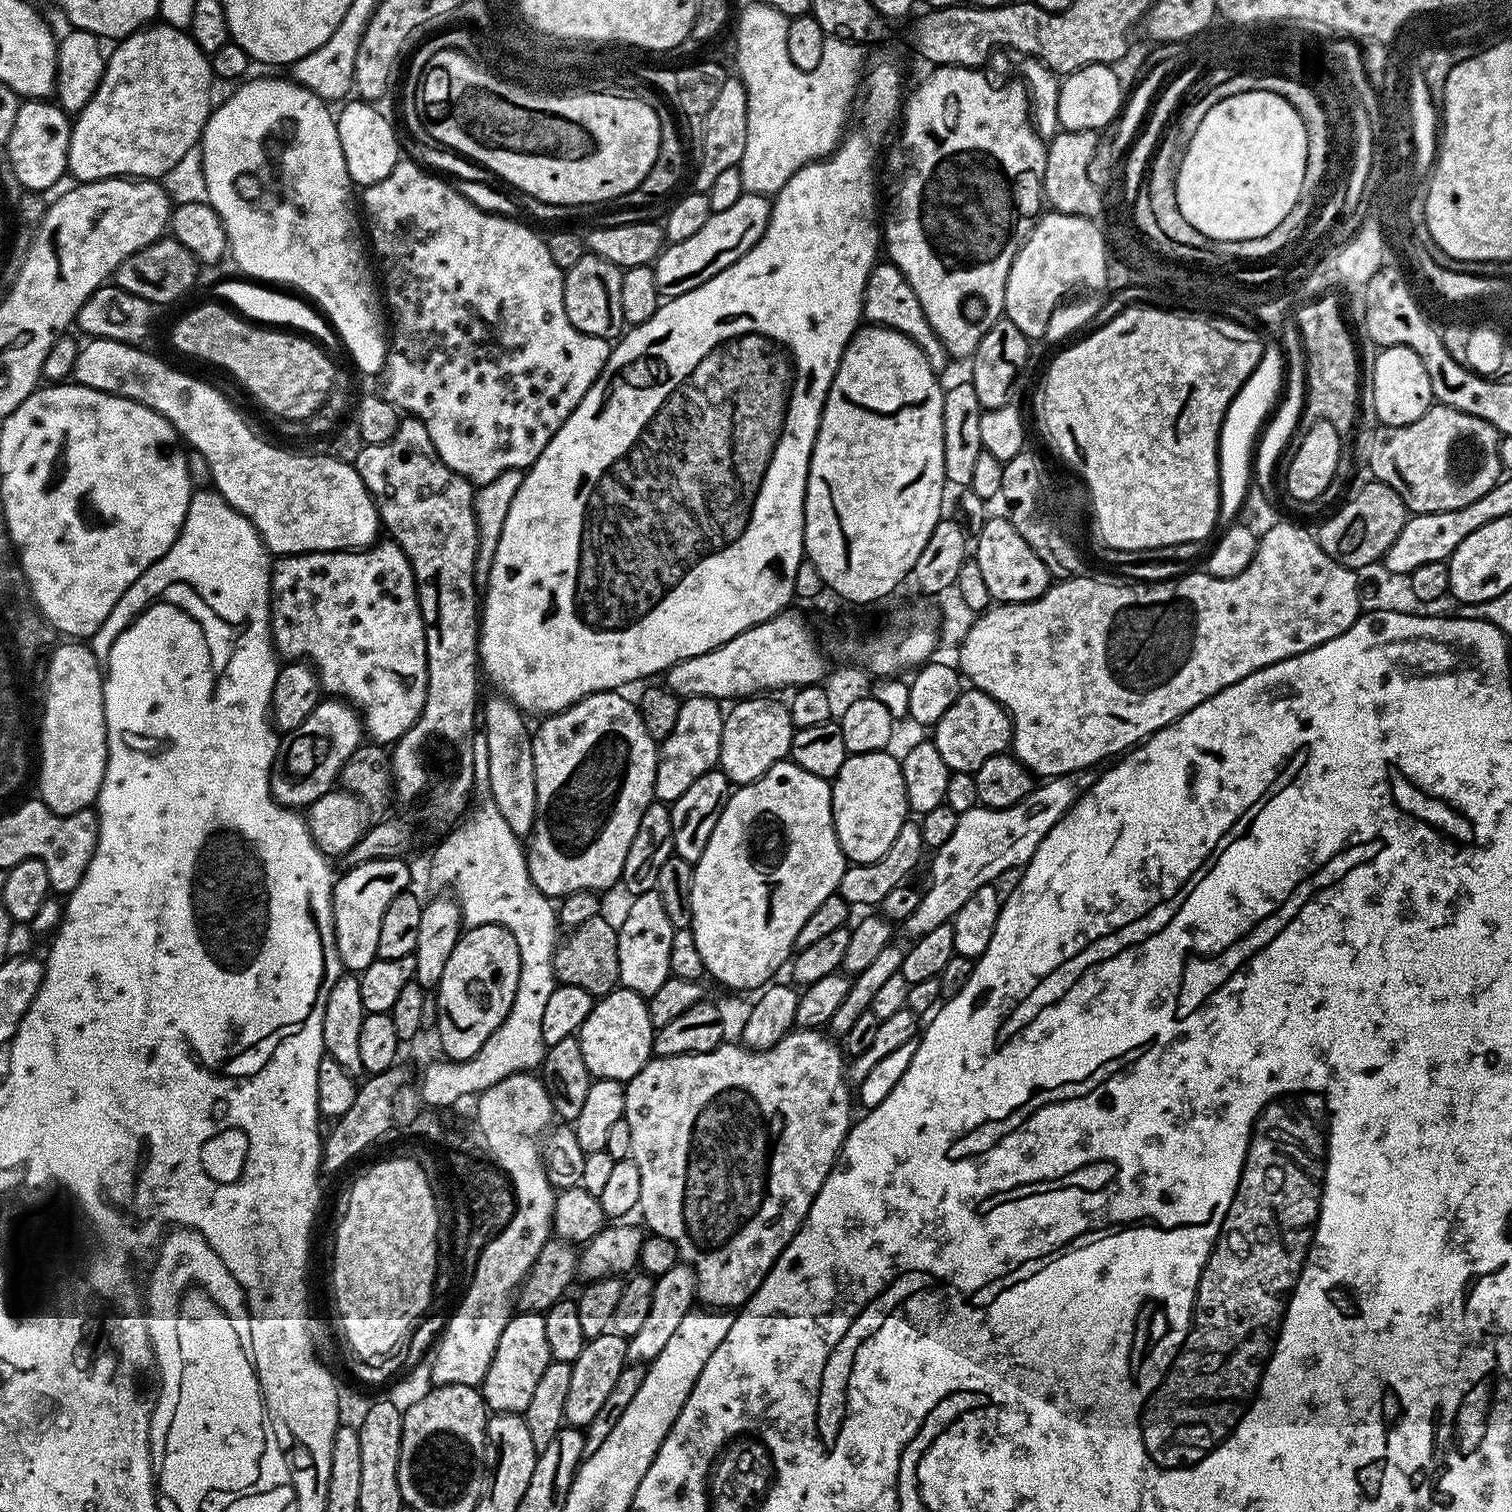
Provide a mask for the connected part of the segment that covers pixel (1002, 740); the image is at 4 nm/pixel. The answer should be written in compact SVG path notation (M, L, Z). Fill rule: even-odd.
M969 687L961 691L960 697L942 714L942 718L934 725L931 743L935 744L938 754L942 754L942 762L952 772L975 773L986 758L994 758L994 754L1008 752L1012 743L1012 720L1008 712L990 694Z

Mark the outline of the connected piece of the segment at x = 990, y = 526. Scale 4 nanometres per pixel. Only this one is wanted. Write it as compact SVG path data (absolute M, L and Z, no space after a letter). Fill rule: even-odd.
M990 516L979 529L978 542L974 544L974 558L981 567L982 578L990 590L993 601L1021 604L1037 600L1052 583L1052 573L1025 539L1018 534L1011 519ZM981 531L981 532L980 532Z

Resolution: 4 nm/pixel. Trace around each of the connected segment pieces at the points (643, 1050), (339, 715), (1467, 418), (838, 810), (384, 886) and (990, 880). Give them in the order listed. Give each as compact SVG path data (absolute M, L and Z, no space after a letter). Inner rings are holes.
M618 986L613 992L608 992L605 996L599 997L593 1003L590 1014L586 1018L586 1022L582 1022L578 1033L578 1039L582 1046L582 1059L586 1062L589 1077L598 1080L619 1080L621 1082L632 1080L634 1074L638 1074L638 1070L642 1070L648 1065L648 1061L653 1059L653 1035L654 1029L650 1022L648 1001L645 997L623 986Z
M339 698L321 699L319 706L312 711L310 718L302 722L300 728L295 728L283 733L276 749L276 760L272 763L272 773L270 774L270 790L272 799L286 808L293 810L307 809L308 805L313 804L322 794L333 791L337 787L340 771L346 766L350 754L358 750L366 733L362 723L362 717L353 705Z
M1433 403L1431 408L1418 418L1418 422L1410 422L1406 426L1380 426L1368 444L1368 468L1381 484L1390 486L1402 498L1409 513L1441 512L1442 510L1458 510L1462 506L1470 506L1470 502L1478 502L1486 490L1493 488L1502 478L1500 465L1501 433L1493 424L1482 418L1474 418L1474 414L1466 414L1462 410L1454 410L1445 404Z
M891 751L867 752L849 755L842 770L831 781L832 817L836 837L845 857L854 864L869 864L886 850L890 842L898 838L904 821L909 819L910 809L906 798L906 782L902 778L900 760L891 756Z
M387 856L386 858L378 858L377 860L371 860L370 862L362 862L361 864L351 865L347 870L348 873L344 877L337 879L332 886L332 917L334 918L334 930L336 931L336 949L340 955L341 965L349 973L359 974L366 970L366 966L370 966L378 959L376 951L378 950L378 930L382 926L382 914L386 914L386 906L390 906L390 902L398 895L399 892L409 891L410 884L408 879L411 878L412 872L408 869L407 859L397 858L395 856Z
M1072 776L1048 778L1041 783L1044 784L1041 788L1040 785L1033 787L1032 793L1026 799L1009 808L977 806L959 813L958 826L954 826L954 834L950 834L950 839L946 841L946 846L935 849L933 856L936 857L933 858L932 869L928 872L928 889L926 887L923 889L918 902L918 910L914 910L914 914L910 914L910 918L902 921L902 928L904 928L908 938L930 934L930 930L949 923L952 917L958 914L958 910L962 910L962 906L966 906L966 902L970 898L970 894L974 894L974 890L982 890L982 886L987 884L996 884L999 881L999 876L1007 868L1023 869L1029 858L1038 850L1042 838L1046 838L1046 834L1050 834L1052 827L1076 803L1078 791L1076 792L1074 781L1075 779Z

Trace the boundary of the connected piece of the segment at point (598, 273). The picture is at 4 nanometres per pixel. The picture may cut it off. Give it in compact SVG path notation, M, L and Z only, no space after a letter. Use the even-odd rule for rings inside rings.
M584 255L564 273L564 301L566 318L579 332L597 336L609 342L615 341L625 331L622 314L622 269L601 256Z

